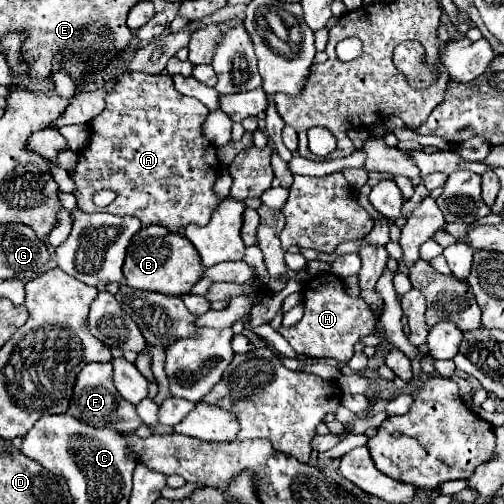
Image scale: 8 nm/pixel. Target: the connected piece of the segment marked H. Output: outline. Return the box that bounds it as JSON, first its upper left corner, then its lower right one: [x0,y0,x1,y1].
[278,272,376,362]

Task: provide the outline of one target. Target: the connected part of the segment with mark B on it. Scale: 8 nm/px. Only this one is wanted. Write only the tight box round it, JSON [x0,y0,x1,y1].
[124,226,204,294]

